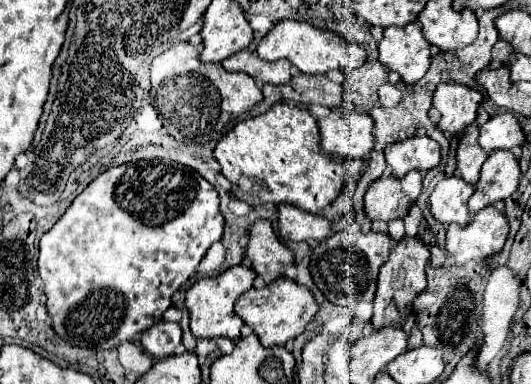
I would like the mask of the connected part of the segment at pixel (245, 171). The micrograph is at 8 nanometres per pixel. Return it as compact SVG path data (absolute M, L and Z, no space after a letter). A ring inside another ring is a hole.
M286 102L272 106L268 112L256 116L256 118L248 118L238 122L216 146L214 150L216 160L222 166L222 174L232 182L232 194L244 202L248 202L250 206L258 206L258 204L266 204L266 202L274 202L274 204L296 204L298 208L312 212L312 214L320 214L320 210L328 204L332 204L338 194L344 188L344 182L348 178L342 160L334 160L332 156L328 156L322 148L320 148L320 132L318 132L318 124L314 120L314 116L308 110L300 110L296 106L290 106ZM240 178L248 178L252 182L252 188L248 192L238 188L238 180Z

